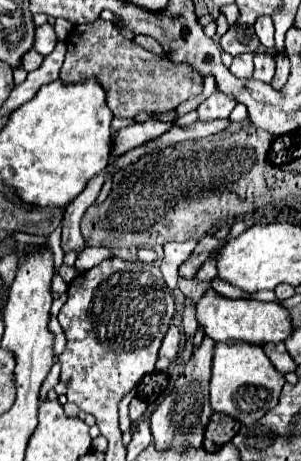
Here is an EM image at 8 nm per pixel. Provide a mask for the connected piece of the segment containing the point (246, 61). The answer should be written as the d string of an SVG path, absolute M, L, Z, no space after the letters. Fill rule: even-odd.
M242 53L238 57L234 57L232 65L230 65L230 71L236 75L236 77L252 77L252 53Z

